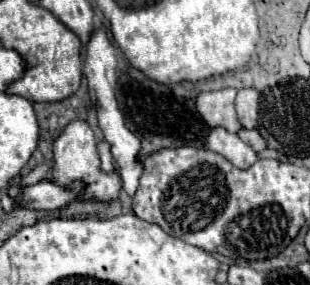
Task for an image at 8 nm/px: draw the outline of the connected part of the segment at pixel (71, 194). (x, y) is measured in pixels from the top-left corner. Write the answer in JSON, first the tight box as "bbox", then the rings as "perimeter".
{"bbox":[17,180,83,210],"perimeter":[[[43,180],[33,186],[25,186],[23,196],[17,206],[19,208],[25,206],[25,208],[33,208],[33,210],[57,210],[57,208],[63,208],[63,206],[75,202],[81,190],[83,190],[83,184],[79,184],[79,182],[75,182],[71,188],[63,190],[49,180]]]}

